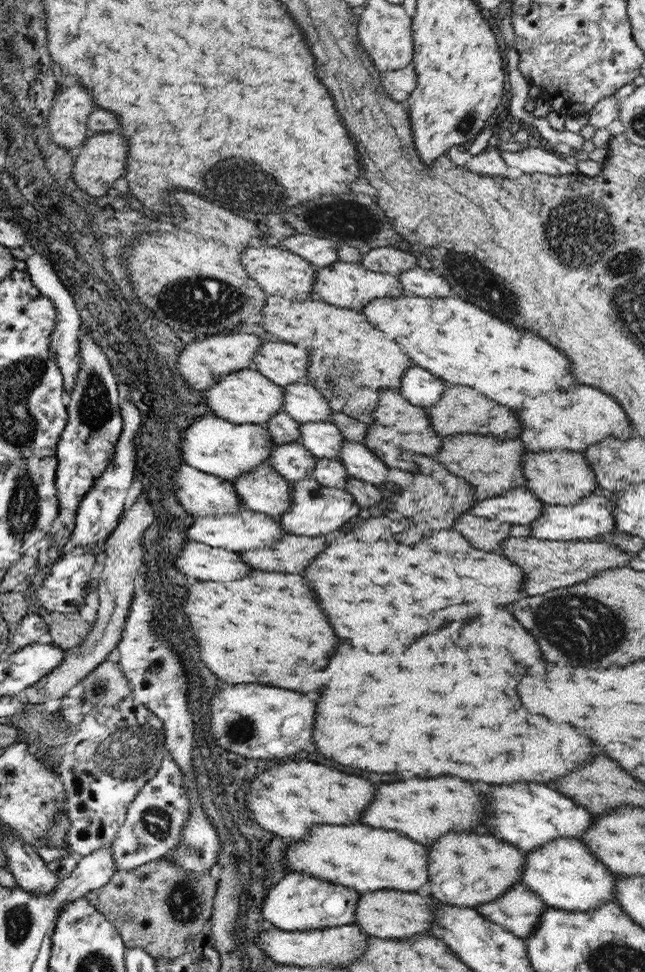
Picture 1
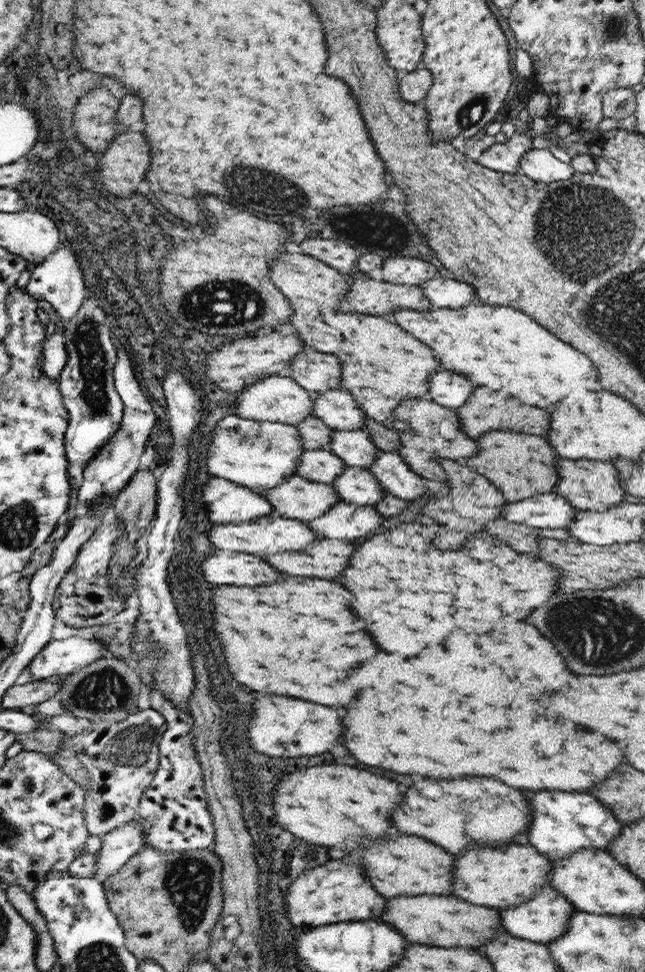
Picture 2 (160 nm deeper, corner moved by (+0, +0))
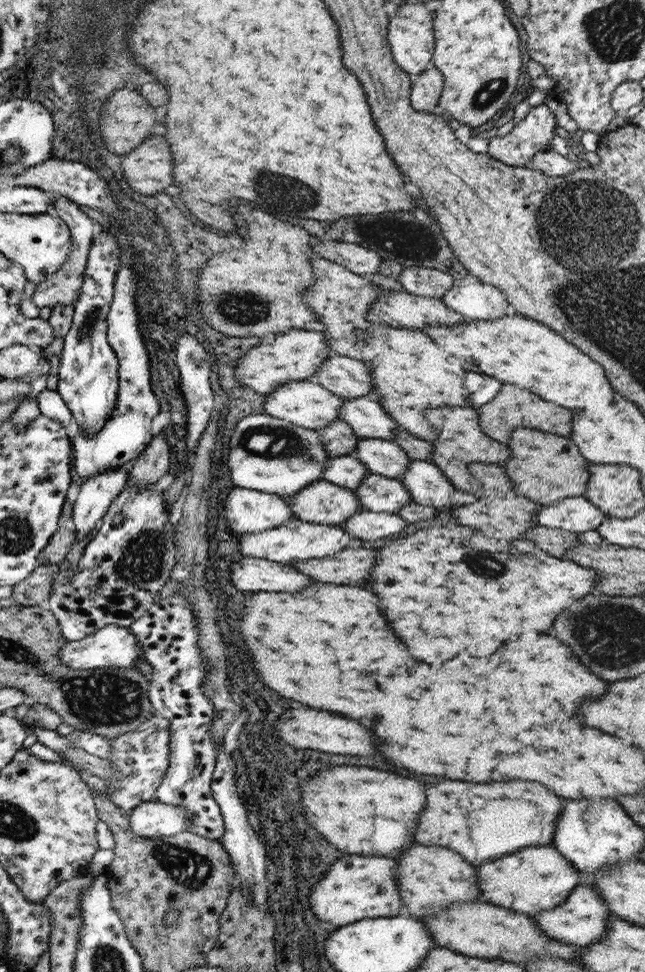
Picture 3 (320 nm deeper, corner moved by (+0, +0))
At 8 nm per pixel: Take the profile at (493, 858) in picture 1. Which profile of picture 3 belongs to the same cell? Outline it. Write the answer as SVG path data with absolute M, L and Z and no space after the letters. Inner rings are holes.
M551 845L524 847L477 868L481 901L526 915L560 907L580 884L580 871Z

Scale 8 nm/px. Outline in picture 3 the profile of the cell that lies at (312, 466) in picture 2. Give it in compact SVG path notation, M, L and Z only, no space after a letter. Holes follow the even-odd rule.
M350 455L329 458L325 464L325 479L352 491L361 486L369 473L364 463Z

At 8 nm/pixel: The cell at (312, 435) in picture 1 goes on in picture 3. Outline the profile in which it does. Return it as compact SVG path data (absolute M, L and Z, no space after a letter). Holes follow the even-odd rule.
M360 438L356 451L350 456L360 460L372 474L398 479L405 474L410 458L398 448L394 440Z

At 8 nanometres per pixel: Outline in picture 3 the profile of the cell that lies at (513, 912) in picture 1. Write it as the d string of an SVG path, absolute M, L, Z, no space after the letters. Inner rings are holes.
M578 886L560 907L531 915L535 920L534 924L538 924L538 928L546 933L550 940L579 947L600 941L606 934L611 916L613 912L608 909L602 896L598 896L598 892L592 886Z

